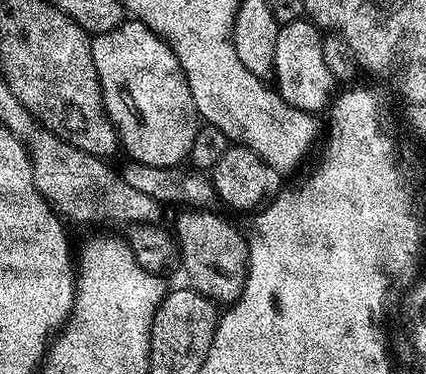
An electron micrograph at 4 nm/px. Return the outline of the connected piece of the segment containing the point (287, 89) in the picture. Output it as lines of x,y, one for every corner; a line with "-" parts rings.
311,20
285,22
278,32
278,48
274,48
274,86
286,104
299,110
317,112
329,105
334,79
322,56
323,39
321,27

